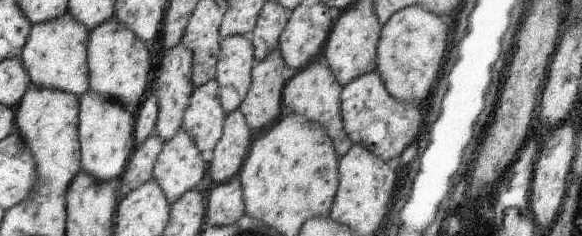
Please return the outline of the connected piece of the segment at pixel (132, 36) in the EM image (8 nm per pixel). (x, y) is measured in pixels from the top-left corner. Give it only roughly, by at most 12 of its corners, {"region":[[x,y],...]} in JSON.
{"region":[[117,17],[90,30],[91,90],[144,99],[148,45]]}

